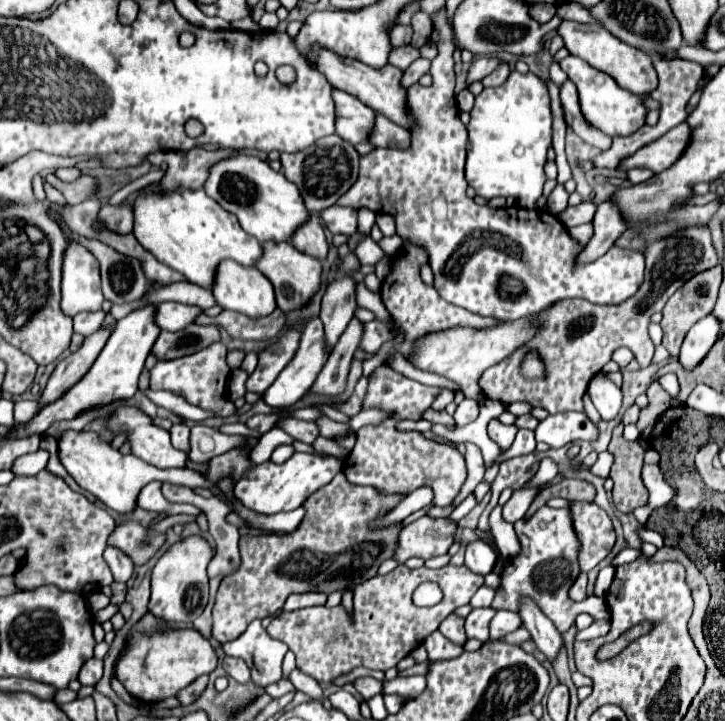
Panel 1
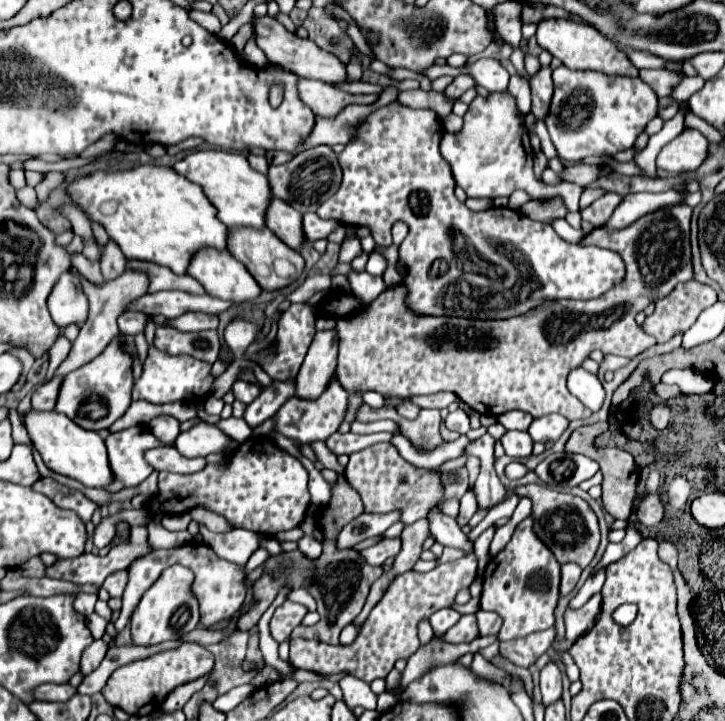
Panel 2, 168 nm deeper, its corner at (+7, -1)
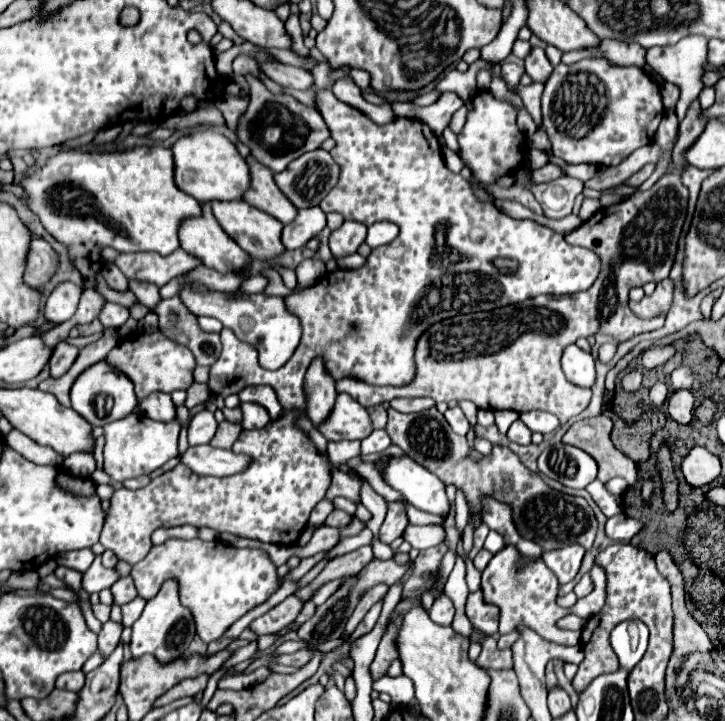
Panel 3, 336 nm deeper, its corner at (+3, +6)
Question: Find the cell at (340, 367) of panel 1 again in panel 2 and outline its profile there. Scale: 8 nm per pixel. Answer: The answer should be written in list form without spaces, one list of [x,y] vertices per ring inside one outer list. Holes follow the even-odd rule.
[[[336,377],[330,379],[328,387],[324,389],[324,395],[320,395],[320,399],[296,399],[290,397],[282,409],[276,413],[276,417],[264,421],[260,427],[254,427],[254,435],[272,435],[272,433],[280,433],[284,437],[296,439],[300,443],[312,443],[312,441],[326,441],[332,433],[336,433],[338,425],[344,419],[346,413],[346,405],[348,405],[348,391],[344,391],[344,387],[340,387],[340,383],[336,383]]]

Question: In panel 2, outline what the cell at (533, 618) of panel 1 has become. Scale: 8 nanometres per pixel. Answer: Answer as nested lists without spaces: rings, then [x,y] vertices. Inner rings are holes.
[[[554,661],[546,663],[546,667],[540,671],[540,689],[542,689],[542,699],[544,705],[554,703],[562,695],[562,677],[560,669],[556,667]]]

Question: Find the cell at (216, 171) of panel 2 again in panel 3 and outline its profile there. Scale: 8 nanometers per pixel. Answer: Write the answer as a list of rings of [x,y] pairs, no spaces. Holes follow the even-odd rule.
[[[194,130],[180,136],[174,146],[174,180],[176,186],[200,202],[212,200],[240,200],[250,186],[250,174],[246,160],[238,154],[236,146],[220,132]]]

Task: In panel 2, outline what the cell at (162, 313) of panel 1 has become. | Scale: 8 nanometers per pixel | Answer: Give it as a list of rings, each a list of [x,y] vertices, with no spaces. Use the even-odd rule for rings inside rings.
[[[126,311],[118,317],[118,327],[120,327],[120,333],[122,335],[136,335],[136,333],[144,333],[146,329],[146,323],[150,321],[152,317],[146,315],[146,313],[140,313],[140,311]]]

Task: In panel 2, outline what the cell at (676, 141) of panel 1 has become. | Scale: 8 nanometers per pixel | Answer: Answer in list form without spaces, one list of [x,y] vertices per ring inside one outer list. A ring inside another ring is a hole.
[[[684,129],[676,139],[664,145],[656,157],[656,167],[666,173],[684,173],[700,167],[708,153],[708,141],[698,129]]]

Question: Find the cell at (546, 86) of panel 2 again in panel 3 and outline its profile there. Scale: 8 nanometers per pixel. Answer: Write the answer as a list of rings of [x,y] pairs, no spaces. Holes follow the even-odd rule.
[[[538,46],[532,48],[532,52],[524,58],[524,62],[526,62],[526,74],[528,74],[534,82],[546,82],[548,76],[552,74],[552,64],[550,64],[550,60],[546,58],[544,50],[538,48]]]

